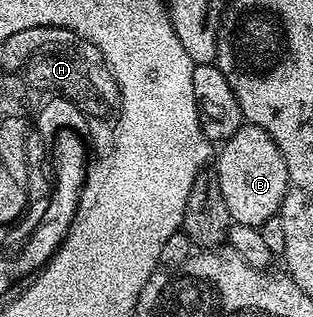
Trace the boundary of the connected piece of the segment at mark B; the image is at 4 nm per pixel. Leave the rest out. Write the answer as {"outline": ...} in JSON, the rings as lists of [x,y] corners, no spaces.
{"outline":[[[248,122],[242,123],[241,128],[220,145],[215,164],[216,160],[219,190],[223,190],[223,202],[227,202],[232,223],[260,228],[267,218],[280,213],[289,185],[287,162],[283,162],[283,154],[267,130]]]}

